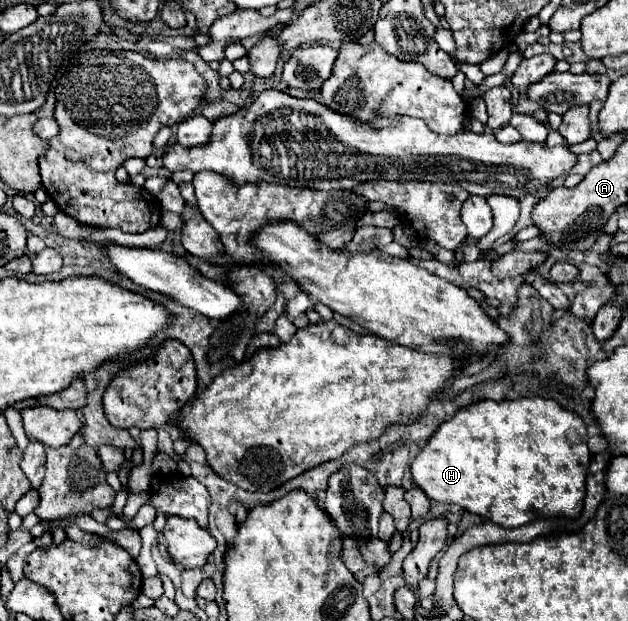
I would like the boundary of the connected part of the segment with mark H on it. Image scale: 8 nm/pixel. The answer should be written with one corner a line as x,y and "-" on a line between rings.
541,396
501,402
481,400
459,408
451,420
439,426
427,446
415,456
411,478
431,500
457,504
503,528
517,528
539,516
579,516
583,510
583,484
589,460
585,422
577,414
561,408
555,400

